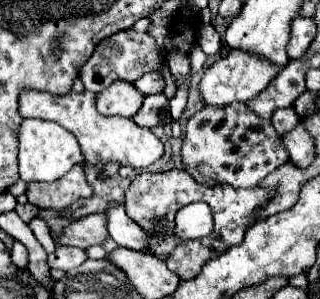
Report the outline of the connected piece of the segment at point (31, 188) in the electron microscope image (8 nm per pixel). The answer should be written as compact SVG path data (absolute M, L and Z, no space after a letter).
M75 164L65 176L55 182L29 182L27 200L37 208L63 210L77 198L91 196L91 186L85 182L83 166Z

